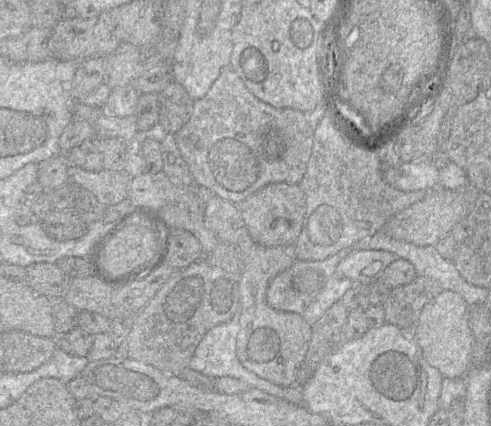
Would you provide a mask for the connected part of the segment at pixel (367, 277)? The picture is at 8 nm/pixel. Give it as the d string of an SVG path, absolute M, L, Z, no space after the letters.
M352 250L336 267L338 277L349 278L355 284L370 285L397 257L386 250Z

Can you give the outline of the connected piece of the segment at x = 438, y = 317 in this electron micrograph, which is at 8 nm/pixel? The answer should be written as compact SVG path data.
M443 290L427 303L421 312L415 341L425 361L437 368L445 378L465 378L471 368L474 338L468 324L468 309L469 305L461 295L454 291Z

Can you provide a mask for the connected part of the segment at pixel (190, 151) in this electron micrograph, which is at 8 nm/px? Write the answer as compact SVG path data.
M225 67L206 95L195 100L189 120L174 136L195 184L238 205L268 184L298 184L306 172L313 133L314 129L309 126L304 112L293 108L275 108L259 100L231 67Z

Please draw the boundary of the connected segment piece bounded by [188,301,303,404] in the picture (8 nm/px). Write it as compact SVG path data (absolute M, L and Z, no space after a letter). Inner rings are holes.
M239 301L238 309L230 321L215 326L204 335L196 347L188 367L213 379L224 376L233 377L246 383L250 388L259 389L294 404L303 404L301 388L297 386L286 388L277 386L243 367L236 354L236 337L240 329L240 316L241 302Z

